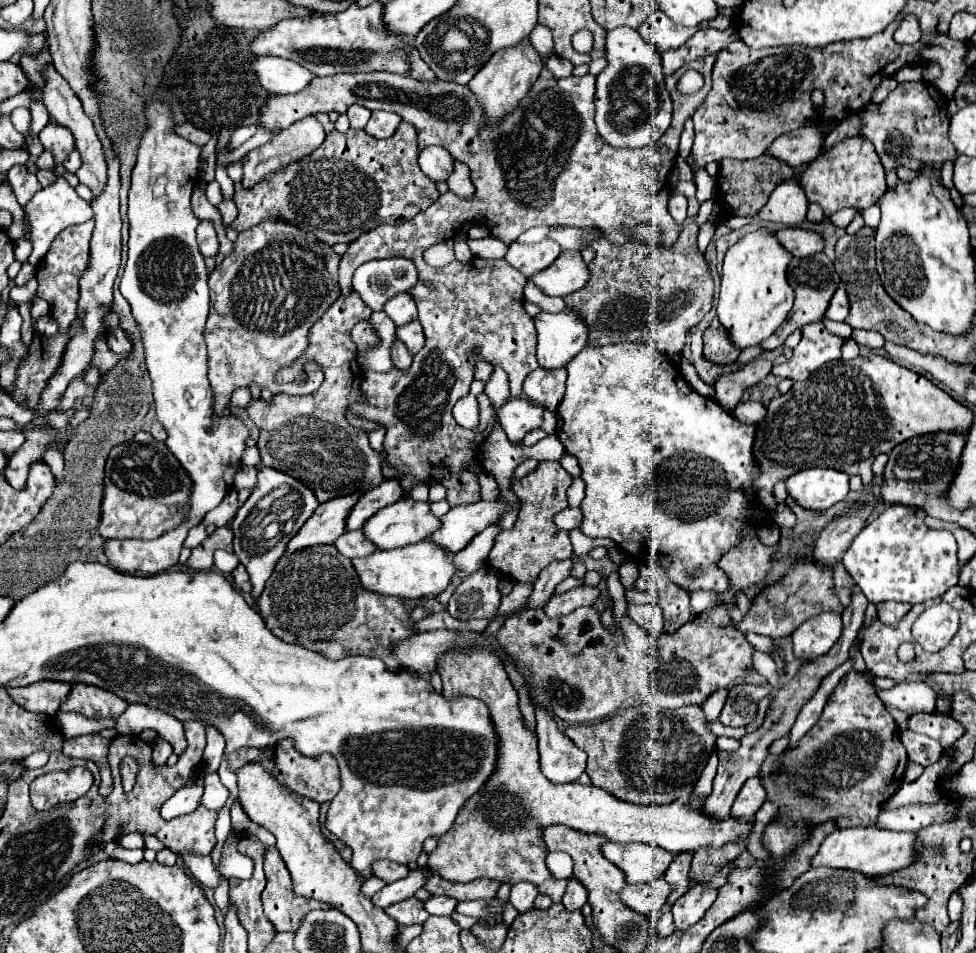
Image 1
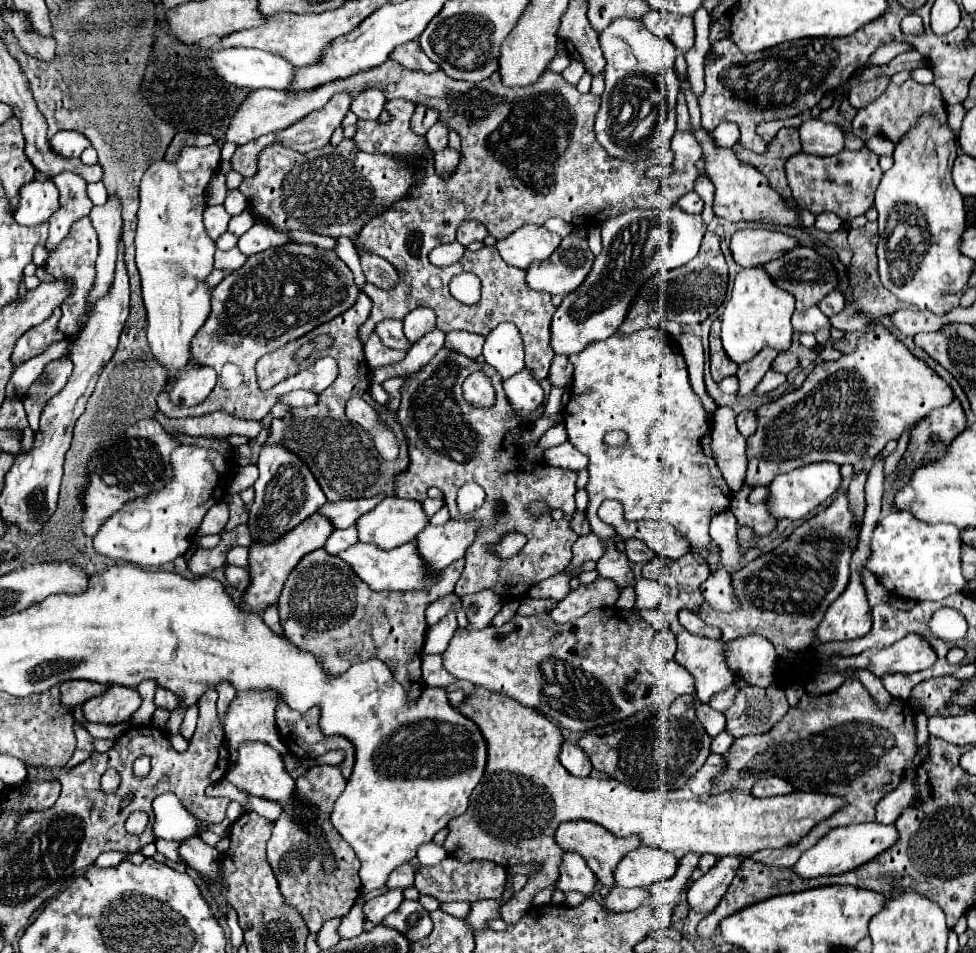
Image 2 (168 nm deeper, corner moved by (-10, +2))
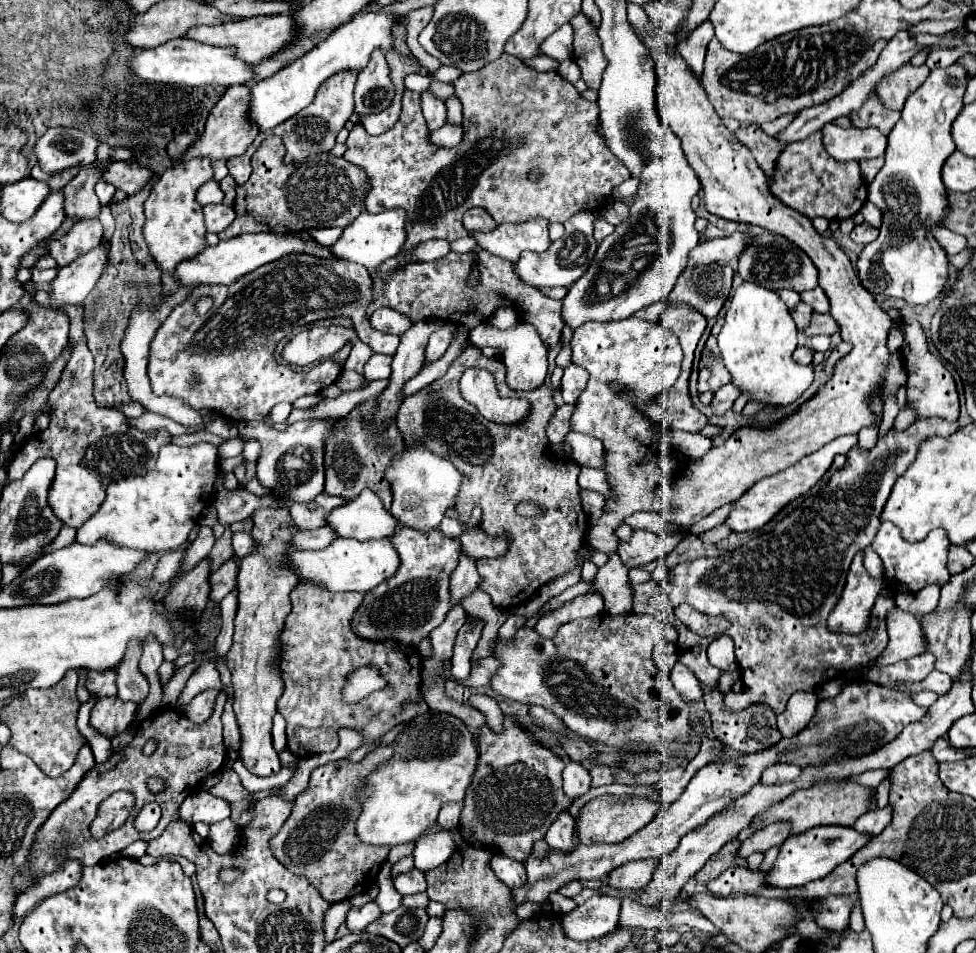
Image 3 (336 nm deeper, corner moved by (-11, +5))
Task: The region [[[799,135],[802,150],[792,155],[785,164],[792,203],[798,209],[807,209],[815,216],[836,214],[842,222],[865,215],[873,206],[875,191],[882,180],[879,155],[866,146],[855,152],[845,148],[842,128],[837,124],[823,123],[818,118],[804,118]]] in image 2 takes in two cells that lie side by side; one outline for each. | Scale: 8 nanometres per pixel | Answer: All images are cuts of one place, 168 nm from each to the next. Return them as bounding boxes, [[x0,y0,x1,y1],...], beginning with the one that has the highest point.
[[799,118,845,157],[785,146,883,222]]

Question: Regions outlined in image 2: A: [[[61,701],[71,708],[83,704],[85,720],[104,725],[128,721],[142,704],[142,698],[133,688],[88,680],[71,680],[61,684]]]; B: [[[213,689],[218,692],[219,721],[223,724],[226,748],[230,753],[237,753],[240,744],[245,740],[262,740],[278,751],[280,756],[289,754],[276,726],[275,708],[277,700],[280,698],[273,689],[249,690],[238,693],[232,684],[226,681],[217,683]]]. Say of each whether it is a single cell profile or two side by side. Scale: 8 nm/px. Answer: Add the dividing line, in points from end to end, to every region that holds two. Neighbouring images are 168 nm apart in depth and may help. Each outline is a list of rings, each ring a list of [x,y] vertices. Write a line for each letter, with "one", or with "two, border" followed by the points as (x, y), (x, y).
A: two, border (110, 687), (101, 694), (92, 696), (82, 703)
B: two, border (237, 692), (228, 703), (222, 722)

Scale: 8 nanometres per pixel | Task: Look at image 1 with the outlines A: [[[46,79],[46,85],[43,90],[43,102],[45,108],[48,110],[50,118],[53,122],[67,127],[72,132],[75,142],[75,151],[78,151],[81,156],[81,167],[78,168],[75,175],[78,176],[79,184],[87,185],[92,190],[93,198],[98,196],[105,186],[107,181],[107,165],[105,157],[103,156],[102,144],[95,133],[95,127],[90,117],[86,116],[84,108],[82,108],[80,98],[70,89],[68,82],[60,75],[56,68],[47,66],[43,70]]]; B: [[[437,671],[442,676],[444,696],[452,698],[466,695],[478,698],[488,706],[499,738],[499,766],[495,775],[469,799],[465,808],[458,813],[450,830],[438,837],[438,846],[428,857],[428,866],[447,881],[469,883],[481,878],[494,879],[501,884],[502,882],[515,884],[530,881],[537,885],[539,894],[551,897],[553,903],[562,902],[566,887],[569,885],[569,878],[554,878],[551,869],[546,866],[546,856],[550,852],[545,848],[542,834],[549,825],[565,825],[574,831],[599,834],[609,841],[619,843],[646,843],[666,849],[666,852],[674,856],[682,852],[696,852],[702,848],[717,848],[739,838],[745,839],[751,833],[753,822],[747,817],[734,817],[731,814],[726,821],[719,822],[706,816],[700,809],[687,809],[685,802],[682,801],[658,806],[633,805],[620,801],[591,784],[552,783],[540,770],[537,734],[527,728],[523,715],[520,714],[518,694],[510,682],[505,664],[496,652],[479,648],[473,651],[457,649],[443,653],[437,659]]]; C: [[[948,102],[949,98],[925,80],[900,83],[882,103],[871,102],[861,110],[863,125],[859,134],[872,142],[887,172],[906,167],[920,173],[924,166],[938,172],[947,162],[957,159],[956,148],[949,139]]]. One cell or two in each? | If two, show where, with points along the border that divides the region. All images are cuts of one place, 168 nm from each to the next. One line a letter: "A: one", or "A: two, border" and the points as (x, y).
A: one
B: one
C: one

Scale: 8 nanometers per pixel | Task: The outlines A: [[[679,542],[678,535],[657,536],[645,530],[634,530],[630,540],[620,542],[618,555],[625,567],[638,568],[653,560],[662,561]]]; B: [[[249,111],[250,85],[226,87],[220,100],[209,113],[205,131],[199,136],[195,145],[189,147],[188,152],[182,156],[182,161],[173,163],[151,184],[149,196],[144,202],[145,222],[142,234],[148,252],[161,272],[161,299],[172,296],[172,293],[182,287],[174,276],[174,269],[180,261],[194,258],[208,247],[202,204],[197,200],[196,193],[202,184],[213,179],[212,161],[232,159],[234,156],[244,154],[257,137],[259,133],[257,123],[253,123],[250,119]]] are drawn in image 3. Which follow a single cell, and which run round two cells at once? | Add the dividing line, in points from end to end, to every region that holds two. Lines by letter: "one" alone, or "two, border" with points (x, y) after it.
A: one
B: two, border (182, 161), (196, 156), (205, 156), (211, 161)

